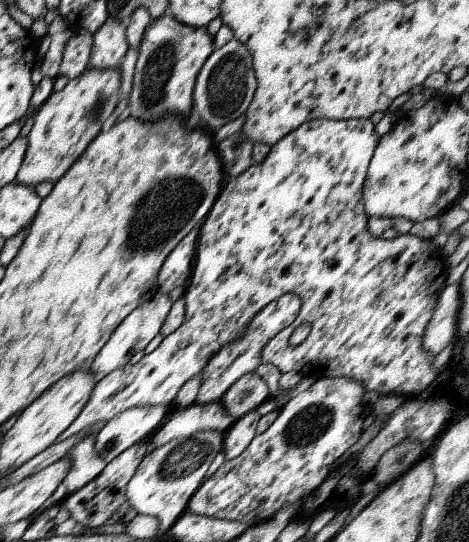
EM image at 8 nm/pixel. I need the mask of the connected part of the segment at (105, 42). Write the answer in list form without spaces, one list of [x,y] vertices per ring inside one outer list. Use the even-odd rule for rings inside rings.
[[[118,18],[104,22],[93,33],[90,68],[118,68],[130,45],[127,40],[127,23]]]

